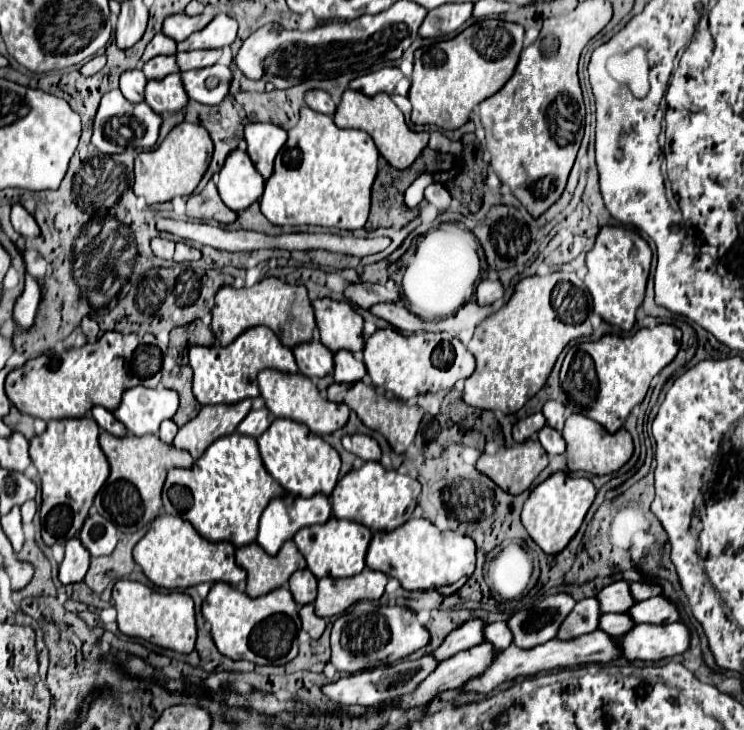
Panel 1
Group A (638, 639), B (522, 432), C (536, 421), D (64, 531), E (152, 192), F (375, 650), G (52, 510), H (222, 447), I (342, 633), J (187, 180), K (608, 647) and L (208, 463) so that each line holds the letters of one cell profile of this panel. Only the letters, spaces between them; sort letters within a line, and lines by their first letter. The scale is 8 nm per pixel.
A
B C
D G
E J
F I
H L
K

